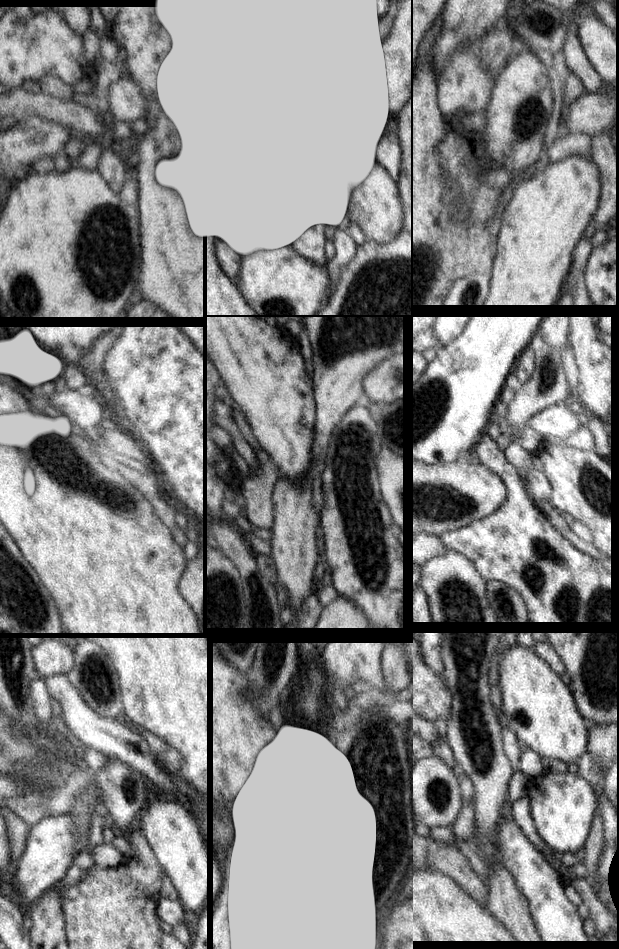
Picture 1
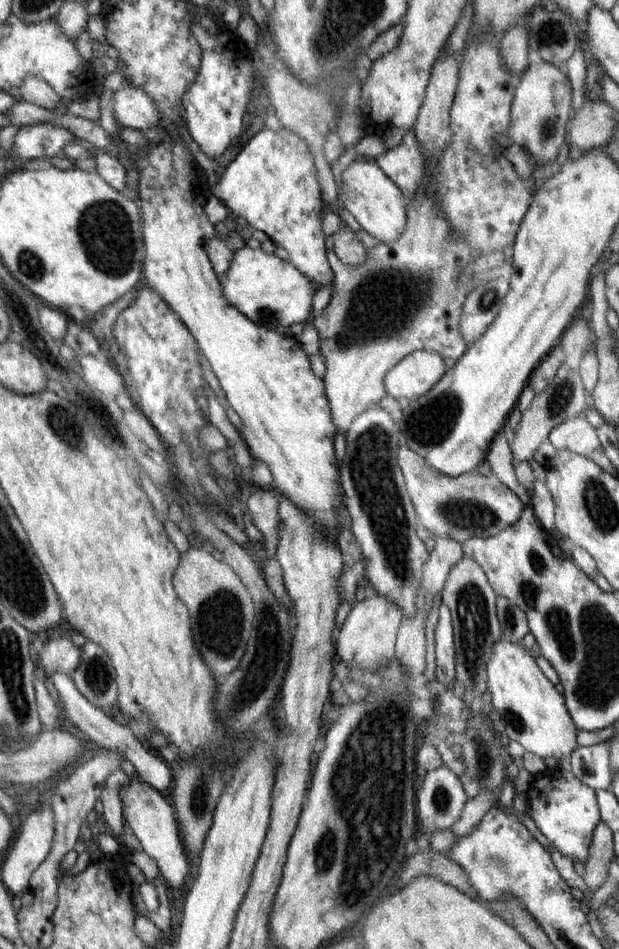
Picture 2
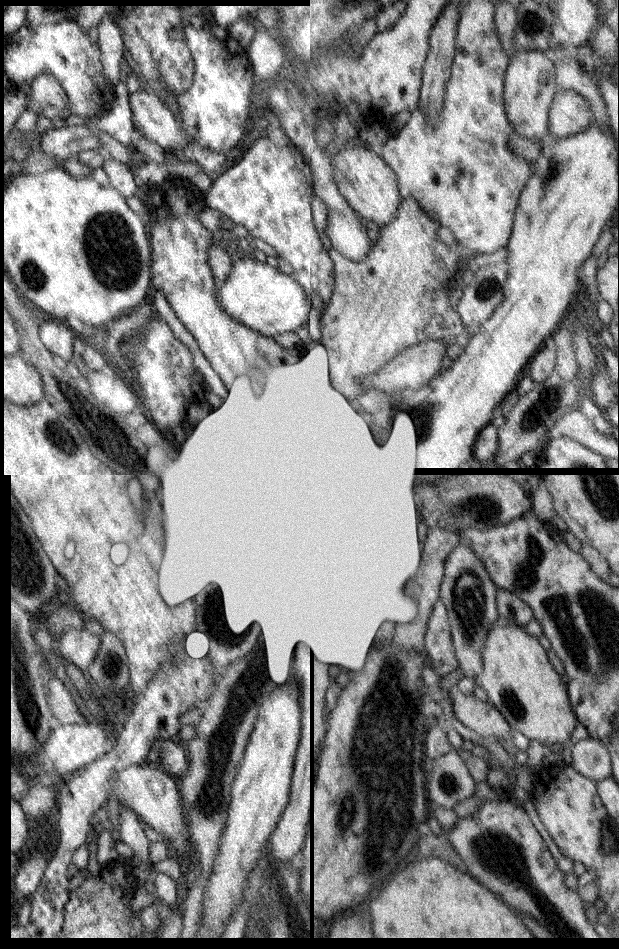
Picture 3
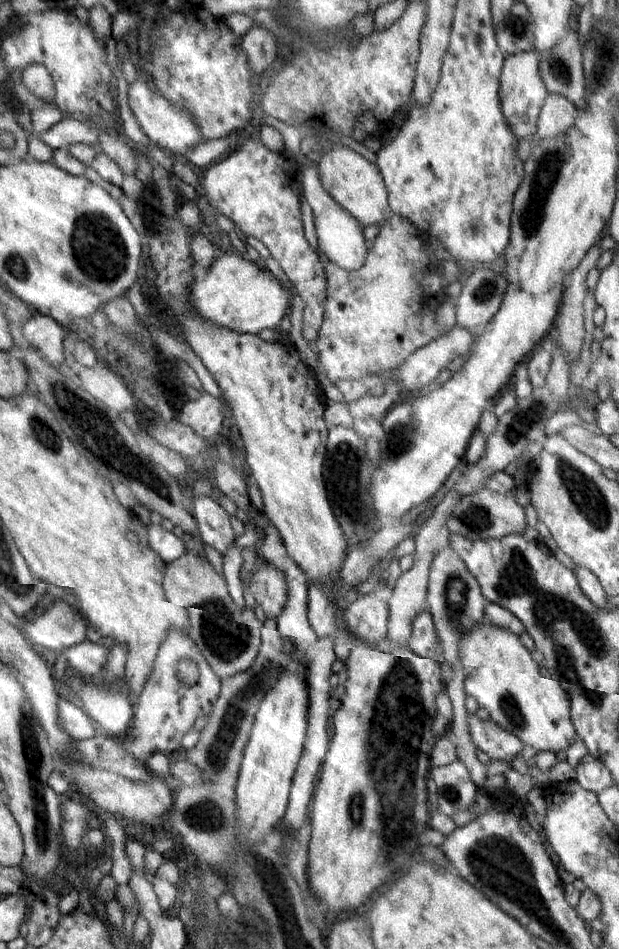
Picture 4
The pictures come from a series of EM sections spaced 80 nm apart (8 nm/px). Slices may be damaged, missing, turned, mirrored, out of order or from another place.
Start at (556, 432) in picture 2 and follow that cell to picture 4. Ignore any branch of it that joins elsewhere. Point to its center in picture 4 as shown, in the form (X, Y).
(597, 447)

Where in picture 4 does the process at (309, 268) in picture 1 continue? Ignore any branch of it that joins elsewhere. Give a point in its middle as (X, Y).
(237, 295)

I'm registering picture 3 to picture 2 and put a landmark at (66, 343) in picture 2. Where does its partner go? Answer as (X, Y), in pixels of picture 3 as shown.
(70, 358)

